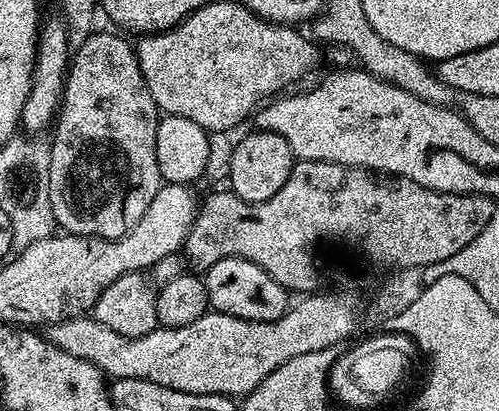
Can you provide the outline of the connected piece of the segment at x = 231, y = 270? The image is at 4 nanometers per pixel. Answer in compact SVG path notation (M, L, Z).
M221 258L203 273L210 308L241 320L269 323L289 308L288 290L279 285L261 266L245 258Z

